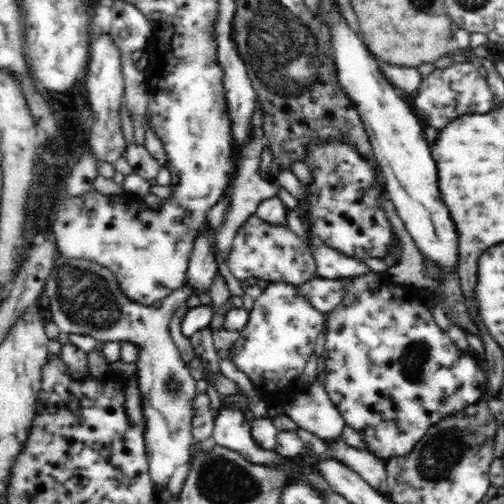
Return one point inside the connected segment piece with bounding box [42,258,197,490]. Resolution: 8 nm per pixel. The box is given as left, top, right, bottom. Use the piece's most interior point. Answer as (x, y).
(85, 298)

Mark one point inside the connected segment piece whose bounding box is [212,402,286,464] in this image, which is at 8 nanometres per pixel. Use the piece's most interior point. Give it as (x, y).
(231, 429)

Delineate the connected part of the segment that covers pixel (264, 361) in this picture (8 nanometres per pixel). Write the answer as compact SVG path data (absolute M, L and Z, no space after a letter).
M270 282L254 301L249 312L249 321L240 331L239 339L230 348L230 356L236 368L252 381L259 396L266 400L267 407L284 406L289 402L297 381L302 378L309 359L315 354L314 344L324 328L325 316L326 313L318 312L310 306L297 285L287 282Z

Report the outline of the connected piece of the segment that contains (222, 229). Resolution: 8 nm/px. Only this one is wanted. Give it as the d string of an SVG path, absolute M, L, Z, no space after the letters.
M260 101L255 104L255 114L251 118L251 128L254 129L254 135L251 136L250 143L243 150L242 160L239 162L237 168L238 178L233 184L233 189L229 194L229 205L227 211L224 213L223 223L218 227L215 234L215 243L218 253L225 260L230 253L233 240L236 238L236 232L238 228L250 218L250 215L254 215L258 204L266 198L272 198L277 196L277 184L272 179L263 180L260 176L260 156L262 156L262 150L266 146L266 140L264 136L264 121L262 121L262 114L260 112Z

